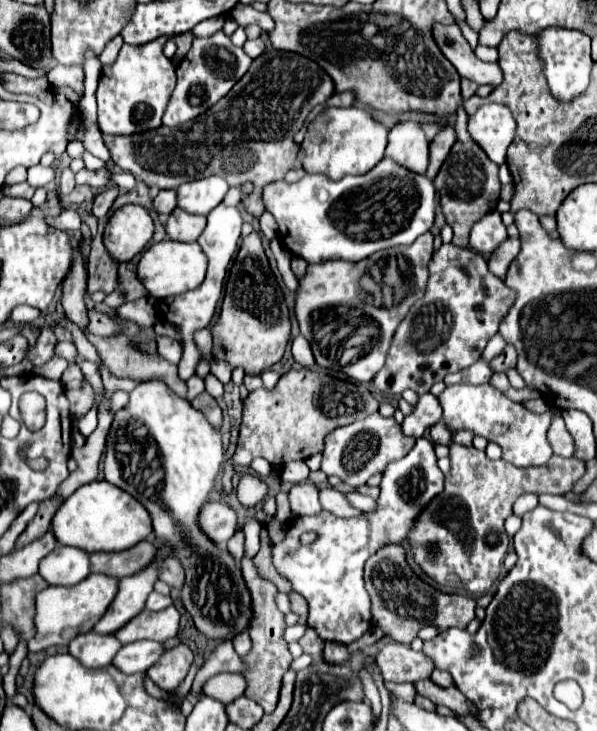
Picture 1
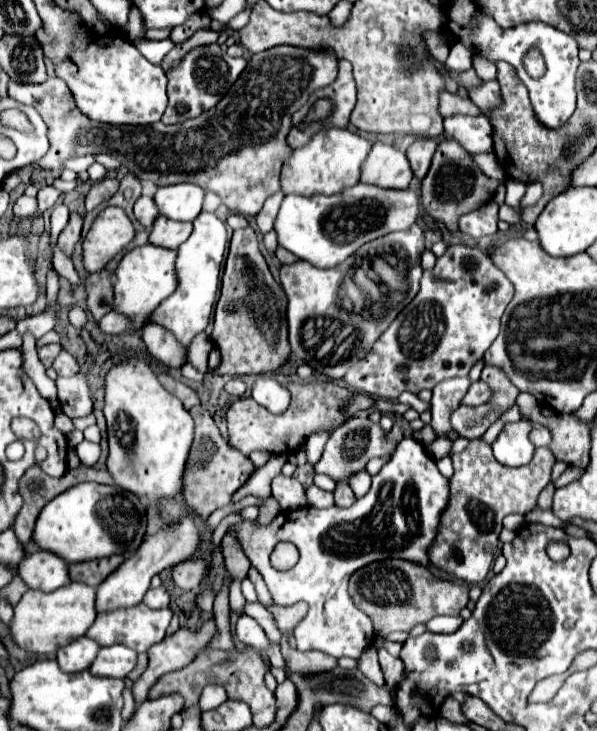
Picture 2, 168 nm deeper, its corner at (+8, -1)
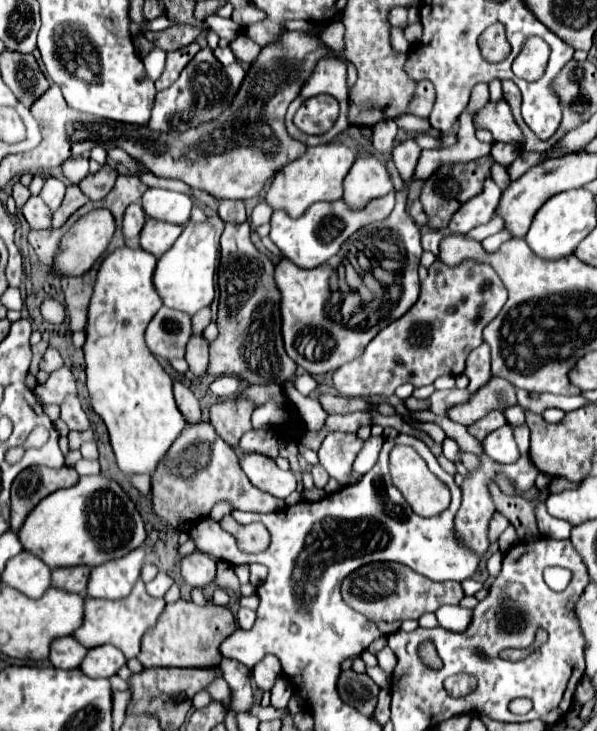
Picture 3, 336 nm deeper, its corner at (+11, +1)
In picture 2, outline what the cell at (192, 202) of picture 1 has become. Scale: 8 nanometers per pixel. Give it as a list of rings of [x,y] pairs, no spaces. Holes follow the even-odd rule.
[[[180,183],[170,187],[160,187],[154,195],[154,201],[160,209],[160,215],[174,221],[194,221],[204,203],[204,189],[192,183]]]

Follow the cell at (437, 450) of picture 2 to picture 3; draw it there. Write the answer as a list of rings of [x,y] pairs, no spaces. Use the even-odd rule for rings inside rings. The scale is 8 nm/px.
[[[445,437],[445,441],[443,441],[443,451],[445,451],[445,457],[447,457],[449,461],[453,461],[453,463],[459,463],[459,461],[461,461],[461,459],[459,459],[459,445],[457,445],[453,439]]]

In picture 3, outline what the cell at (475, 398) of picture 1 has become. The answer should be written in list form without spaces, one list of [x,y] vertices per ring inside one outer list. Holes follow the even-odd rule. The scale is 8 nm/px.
[[[503,425],[495,431],[491,431],[483,443],[483,451],[501,465],[515,463],[519,459],[519,449],[513,439],[513,431],[509,425]]]

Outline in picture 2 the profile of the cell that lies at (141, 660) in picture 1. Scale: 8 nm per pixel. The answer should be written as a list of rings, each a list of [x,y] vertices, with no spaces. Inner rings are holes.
[[[124,645],[102,647],[90,671],[100,677],[122,677],[124,679],[136,667],[136,657],[138,653]]]

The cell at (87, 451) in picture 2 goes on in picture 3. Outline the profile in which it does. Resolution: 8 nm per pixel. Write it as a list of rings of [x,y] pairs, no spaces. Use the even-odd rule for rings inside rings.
[[[79,459],[75,465],[75,471],[79,475],[99,475],[99,463],[97,461],[87,461],[87,459]]]

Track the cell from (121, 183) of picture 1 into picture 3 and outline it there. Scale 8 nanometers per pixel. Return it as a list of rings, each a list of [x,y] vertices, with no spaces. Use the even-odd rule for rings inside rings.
[[[78,159],[78,160],[67,160],[62,164],[62,171],[65,177],[72,183],[77,183],[86,177],[89,173],[89,160]]]

